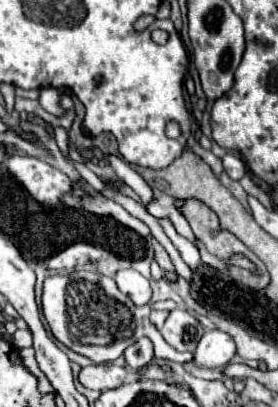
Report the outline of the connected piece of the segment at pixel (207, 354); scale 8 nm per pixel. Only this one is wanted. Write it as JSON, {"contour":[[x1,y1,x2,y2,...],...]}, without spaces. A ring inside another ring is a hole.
{"contour":[[209,330,203,334,195,350,195,366,199,368,221,368,227,366,237,354,233,336,223,330]]}

